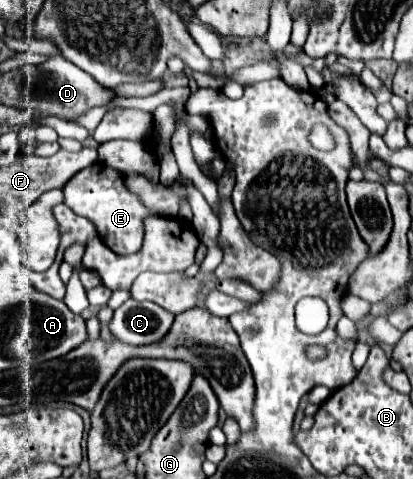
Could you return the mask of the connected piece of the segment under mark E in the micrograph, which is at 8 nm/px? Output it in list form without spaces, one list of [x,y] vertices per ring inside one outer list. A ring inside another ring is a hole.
[[[97,162],[81,172],[77,172],[65,186],[63,186],[63,194],[65,194],[65,204],[79,216],[89,218],[97,232],[99,238],[117,254],[131,254],[141,250],[143,245],[143,237],[145,230],[143,227],[143,218],[149,216],[153,210],[145,208],[139,198],[135,194],[131,194],[121,176],[117,174],[115,178],[115,170],[111,170],[109,166]]]

